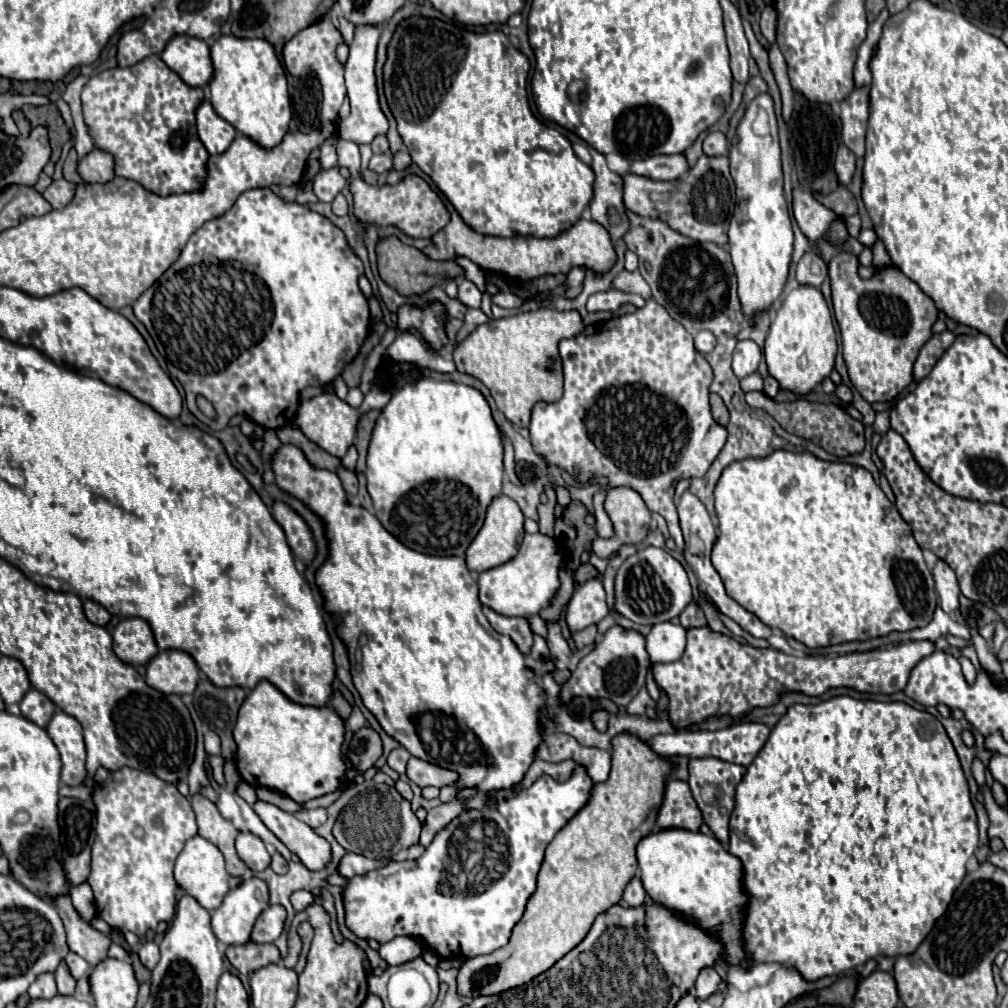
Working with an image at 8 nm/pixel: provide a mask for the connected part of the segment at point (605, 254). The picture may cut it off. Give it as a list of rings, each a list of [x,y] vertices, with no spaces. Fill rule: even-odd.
[[[415,163],[407,171],[390,171],[387,174],[387,183],[391,185],[398,184],[408,173],[421,176],[431,186],[432,190],[438,194],[450,212],[449,224],[445,228],[441,228],[441,232],[437,232],[431,238],[431,246],[429,246],[431,252],[425,252],[429,258],[455,260],[457,256],[463,256],[463,258],[469,258],[471,262],[475,262],[483,270],[499,272],[499,274],[505,274],[509,278],[517,278],[517,280],[531,280],[531,278],[539,278],[539,276],[545,276],[545,274],[567,274],[573,266],[595,268],[595,272],[601,274],[601,272],[607,272],[613,266],[613,262],[615,262],[615,250],[613,250],[613,244],[611,244],[611,238],[609,238],[607,230],[601,228],[601,224],[597,224],[593,220],[583,220],[581,218],[571,228],[567,228],[565,232],[557,234],[555,238],[485,236],[485,234],[475,232],[471,226],[467,226],[463,222],[463,218],[457,214],[457,211],[434,185],[431,178]]]

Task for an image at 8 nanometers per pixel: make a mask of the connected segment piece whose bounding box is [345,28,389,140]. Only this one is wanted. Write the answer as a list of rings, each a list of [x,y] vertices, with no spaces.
[[[355,28],[355,36],[349,44],[349,60],[345,66],[345,82],[349,90],[349,100],[351,100],[351,116],[345,120],[371,120],[371,140],[377,134],[385,134],[389,128],[389,122],[385,114],[379,108],[377,100],[377,86],[375,86],[375,52],[377,52],[377,40],[379,40],[379,28]]]

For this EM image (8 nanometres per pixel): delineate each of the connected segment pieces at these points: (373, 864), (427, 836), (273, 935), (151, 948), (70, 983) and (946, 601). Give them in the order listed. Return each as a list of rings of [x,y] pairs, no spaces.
[[[345,854],[343,860],[339,862],[339,874],[345,876],[345,878],[353,878],[353,876],[359,876],[359,874],[365,874],[369,870],[375,870],[375,868],[381,868],[381,866],[387,866],[389,860],[369,860],[365,856],[359,856],[359,854]]]
[[[463,790],[455,802],[449,802],[449,804],[441,804],[439,808],[433,808],[429,810],[427,814],[427,822],[425,822],[425,828],[421,832],[421,844],[423,846],[429,846],[429,842],[433,840],[433,836],[445,828],[453,818],[457,818],[461,812],[463,812],[463,800],[465,798],[471,798],[475,796],[477,790]]]
[[[281,904],[269,906],[257,918],[255,928],[253,928],[253,934],[251,934],[251,940],[253,942],[261,942],[261,944],[275,942],[281,936],[281,932],[283,932],[285,918],[287,918],[287,912],[285,912],[285,908]]]
[[[145,942],[145,944],[141,944],[137,954],[139,954],[141,962],[151,970],[159,960],[159,946],[155,942]]]
[[[61,960],[61,964],[57,966],[55,970],[55,980],[57,980],[57,988],[59,988],[59,994],[67,996],[67,994],[73,994],[75,992],[75,980],[65,964],[65,960]]]
[[[939,560],[933,568],[933,578],[935,578],[937,596],[939,596],[939,606],[945,612],[955,612],[959,608],[959,594],[961,594],[955,572],[949,568],[949,564]]]

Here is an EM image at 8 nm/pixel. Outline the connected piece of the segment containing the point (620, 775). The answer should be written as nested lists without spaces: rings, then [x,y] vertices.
[[[629,732],[617,734],[611,746],[609,778],[593,784],[589,802],[547,846],[537,890],[507,946],[487,956],[469,958],[461,966],[457,988],[463,998],[499,994],[549,970],[587,936],[597,914],[619,904],[625,884],[637,874],[635,848],[641,838],[653,832],[669,772],[677,766]]]

